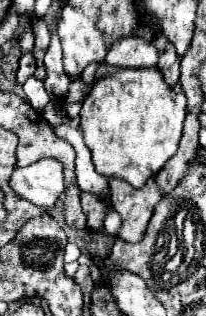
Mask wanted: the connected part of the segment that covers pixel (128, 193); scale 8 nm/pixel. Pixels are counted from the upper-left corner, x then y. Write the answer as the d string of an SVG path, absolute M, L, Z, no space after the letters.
M111 177L109 193L115 211L123 217L123 227L117 237L129 243L141 241L147 231L147 223L153 215L153 209L163 197L161 189L157 189L155 177L151 177L141 189L133 189L133 185L129 185L127 181Z

